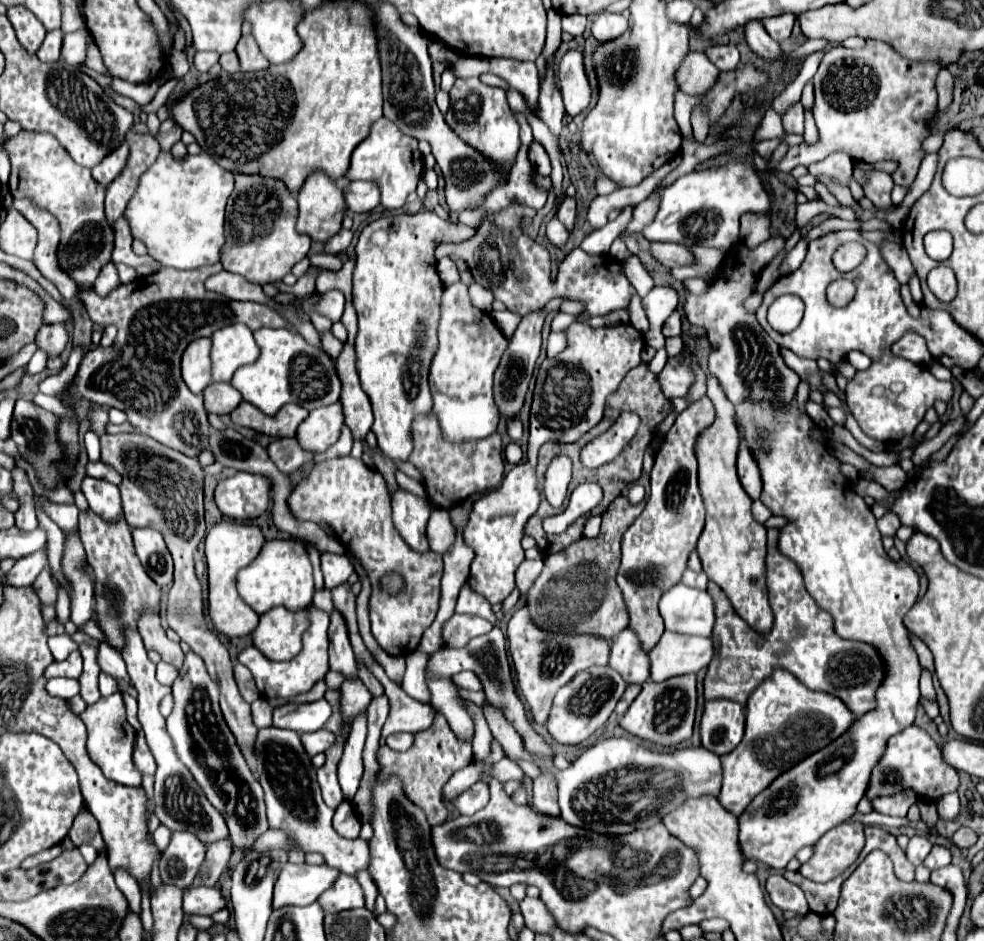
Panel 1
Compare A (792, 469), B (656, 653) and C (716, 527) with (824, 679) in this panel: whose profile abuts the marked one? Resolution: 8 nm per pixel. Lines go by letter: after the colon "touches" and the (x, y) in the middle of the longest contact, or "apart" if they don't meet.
A: touches (834, 622)
B: touches (714, 651)
C: touches (767, 595)

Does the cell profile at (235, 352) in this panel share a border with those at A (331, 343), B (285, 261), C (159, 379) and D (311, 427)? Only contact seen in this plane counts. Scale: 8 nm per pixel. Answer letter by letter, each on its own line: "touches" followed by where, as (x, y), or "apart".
A: apart
B: apart
C: touches (233, 324)
D: apart

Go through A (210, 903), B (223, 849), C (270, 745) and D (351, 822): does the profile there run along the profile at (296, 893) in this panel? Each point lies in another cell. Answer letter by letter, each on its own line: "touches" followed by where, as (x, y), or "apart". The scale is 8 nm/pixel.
A: apart
B: apart
C: touches (333, 866)
D: apart

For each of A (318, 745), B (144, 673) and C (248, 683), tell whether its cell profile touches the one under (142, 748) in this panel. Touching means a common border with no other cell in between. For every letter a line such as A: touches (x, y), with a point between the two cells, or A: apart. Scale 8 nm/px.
A: apart
B: touches (150, 752)
C: apart

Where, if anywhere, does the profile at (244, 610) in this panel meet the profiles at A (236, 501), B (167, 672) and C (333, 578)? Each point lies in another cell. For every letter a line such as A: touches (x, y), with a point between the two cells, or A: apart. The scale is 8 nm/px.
A: touches (237, 521)
B: apart
C: apart

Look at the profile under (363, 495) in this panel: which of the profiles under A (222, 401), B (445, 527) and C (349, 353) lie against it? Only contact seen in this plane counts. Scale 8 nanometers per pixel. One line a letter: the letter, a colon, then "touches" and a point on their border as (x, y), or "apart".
A: apart
B: touches (435, 552)
C: touches (354, 456)

